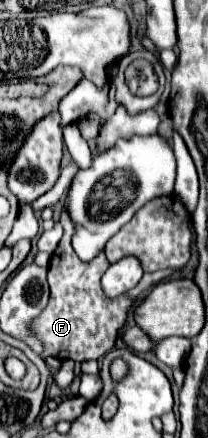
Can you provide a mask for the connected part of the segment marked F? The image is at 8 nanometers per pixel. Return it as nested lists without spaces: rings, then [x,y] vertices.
[[[63,211],[61,223],[65,229],[65,235],[55,249],[51,263],[49,263],[49,287],[51,287],[51,299],[47,309],[41,313],[41,317],[33,323],[37,335],[45,343],[45,355],[47,357],[57,357],[57,359],[73,359],[77,363],[83,363],[87,359],[99,359],[105,353],[109,353],[115,347],[117,335],[127,323],[127,315],[131,305],[137,301],[139,293],[143,293],[147,287],[163,281],[165,277],[173,275],[175,269],[167,271],[157,271],[157,273],[147,273],[141,283],[125,293],[125,297],[119,297],[117,301],[109,301],[103,291],[101,291],[101,276],[110,266],[105,261],[105,255],[95,257],[91,263],[83,263],[75,257],[73,247],[71,247],[71,233],[73,225],[69,221],[69,215]]]

